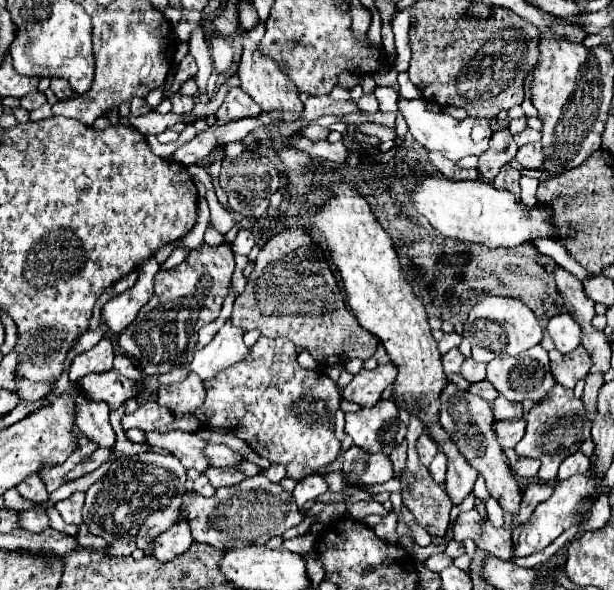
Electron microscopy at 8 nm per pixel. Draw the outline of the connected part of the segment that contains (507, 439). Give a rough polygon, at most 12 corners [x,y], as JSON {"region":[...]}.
{"region":[[499,420],[495,432],[503,450],[515,448],[525,420]]}

